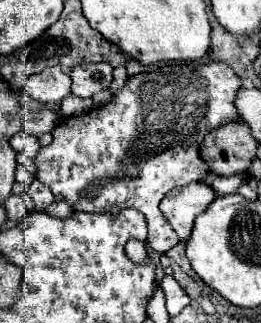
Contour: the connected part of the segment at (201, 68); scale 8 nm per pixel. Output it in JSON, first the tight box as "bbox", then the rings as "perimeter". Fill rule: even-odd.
{"bbox":[36,60,240,252],"perimeter":[[[212,60],[212,62],[188,62],[188,64],[162,64],[162,66],[156,66],[156,70],[146,70],[146,72],[140,72],[140,74],[134,74],[134,76],[128,76],[126,78],[126,84],[114,94],[112,102],[108,102],[104,108],[94,108],[92,112],[84,114],[84,116],[72,116],[72,118],[66,118],[60,126],[54,128],[52,136],[54,140],[48,144],[48,146],[42,146],[40,148],[40,156],[36,156],[36,166],[38,166],[38,172],[36,172],[36,178],[46,184],[54,196],[62,196],[74,210],[80,210],[80,212],[100,212],[100,214],[118,214],[120,210],[124,208],[134,208],[138,212],[142,212],[146,216],[146,224],[148,224],[148,236],[146,236],[146,244],[156,250],[156,252],[168,252],[170,248],[174,248],[180,240],[176,236],[176,232],[172,230],[170,222],[164,218],[162,210],[160,210],[160,200],[174,188],[180,188],[180,186],[186,186],[188,182],[196,182],[196,180],[204,180],[206,174],[208,174],[208,166],[204,166],[204,162],[200,162],[200,156],[198,156],[198,146],[200,142],[204,140],[204,134],[224,122],[234,122],[234,120],[240,120],[240,116],[236,114],[236,108],[234,108],[234,98],[236,98],[236,92],[240,90],[240,78],[234,74],[234,70],[230,66],[226,66],[224,62],[220,60]],[[140,142],[138,148],[142,148],[142,154],[140,154],[140,160],[138,162],[128,162],[132,156],[134,156],[134,146]]]}

